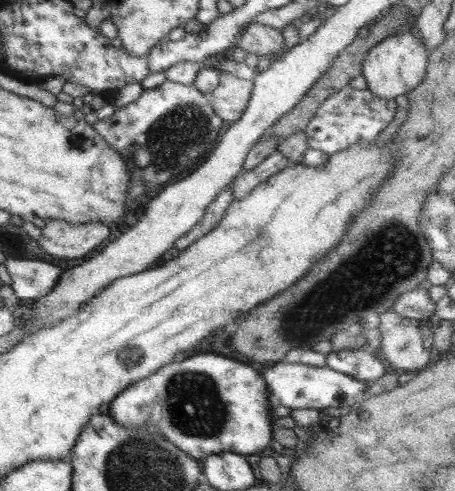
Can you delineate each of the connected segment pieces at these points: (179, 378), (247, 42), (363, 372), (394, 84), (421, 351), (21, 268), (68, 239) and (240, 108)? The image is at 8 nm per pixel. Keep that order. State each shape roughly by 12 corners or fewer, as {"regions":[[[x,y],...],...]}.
{"regions":[[[220,354],[169,362],[109,404],[196,460],[270,449],[274,400]],[[250,23],[236,45],[260,59],[286,52],[278,29]],[[373,348],[327,354],[326,366],[368,383],[384,373]],[[411,32],[367,51],[362,76],[378,98],[407,95],[426,76]],[[381,312],[384,341],[375,344],[392,368],[416,371],[436,360],[418,322]],[[8,258],[12,290],[22,298],[50,292],[63,270],[44,260]],[[48,220],[38,244],[58,258],[78,258],[110,236],[103,223]],[[220,71],[208,94],[224,122],[247,107],[253,81]]]}

